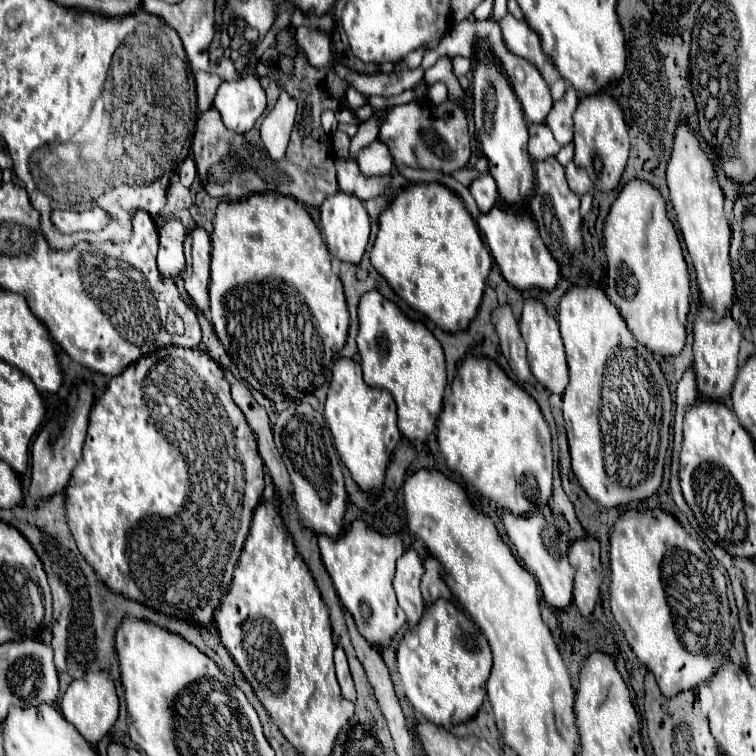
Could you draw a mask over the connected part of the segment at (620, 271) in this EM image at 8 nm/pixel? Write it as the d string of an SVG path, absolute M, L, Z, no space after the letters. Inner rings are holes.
M629 181L611 205L603 235L607 255L607 295L621 311L631 335L653 355L677 355L685 345L689 273L661 193L647 181Z

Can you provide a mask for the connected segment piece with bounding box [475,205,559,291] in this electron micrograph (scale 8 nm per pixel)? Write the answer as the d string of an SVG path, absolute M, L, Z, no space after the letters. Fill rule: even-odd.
M493 207L489 213L485 215L477 215L477 225L485 237L485 243L489 245L495 261L501 267L503 277L517 289L543 289L543 291L551 291L555 289L557 281L559 281L559 267L555 263L555 259L551 257L549 249L545 247L545 243L539 237L537 225L533 221L533 217L529 213L517 213L507 209L507 207Z

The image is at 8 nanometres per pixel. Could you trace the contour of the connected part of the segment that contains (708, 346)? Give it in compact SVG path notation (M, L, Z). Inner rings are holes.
M701 305L693 325L693 335L693 371L697 377L697 389L705 399L723 401L729 395L737 377L737 353L741 341L739 325L733 321L731 315L725 315L725 319L715 319L713 311Z

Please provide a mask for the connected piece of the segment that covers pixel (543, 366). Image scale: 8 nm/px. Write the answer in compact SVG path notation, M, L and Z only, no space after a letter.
M527 299L523 305L523 313L519 319L519 329L521 329L521 337L527 345L527 357L529 357L529 365L531 365L531 373L533 377L551 393L555 395L563 395L567 383L569 383L569 369L567 369L567 359L565 359L565 351L563 351L563 341L561 341L561 333L559 333L559 323L555 317L551 317L545 309L545 305L541 301L535 299Z

